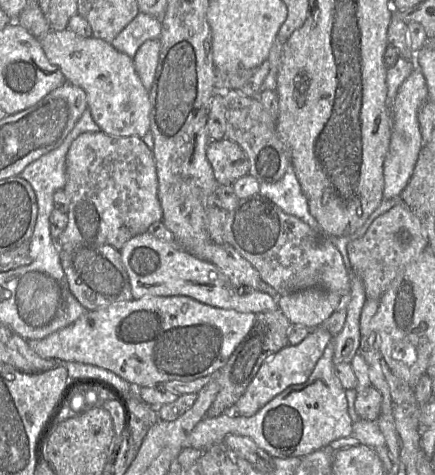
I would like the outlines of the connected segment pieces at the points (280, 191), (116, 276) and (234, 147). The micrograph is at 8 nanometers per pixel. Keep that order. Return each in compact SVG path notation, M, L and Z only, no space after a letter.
M292 166L288 167L279 181L261 182L259 193L270 199L286 214L299 218L316 232L320 232L318 222L309 212L307 198Z
M82 242L59 246L59 249L60 262L69 290L86 311L133 300L129 277L122 264L120 251L110 245Z
M226 137L210 141L207 159L219 185L232 185L249 173L247 154L236 142Z

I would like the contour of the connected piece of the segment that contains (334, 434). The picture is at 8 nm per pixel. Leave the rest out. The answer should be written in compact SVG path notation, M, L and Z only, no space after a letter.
M332 339L306 382L289 386L253 416L245 417L232 413L222 413L217 417L205 417L185 439L184 448L205 451L214 445L223 445L224 438L234 434L250 438L272 458L304 457L317 450L326 448L334 440L351 436L353 434L353 422L348 413L346 393L333 372L334 350L335 343L334 339Z

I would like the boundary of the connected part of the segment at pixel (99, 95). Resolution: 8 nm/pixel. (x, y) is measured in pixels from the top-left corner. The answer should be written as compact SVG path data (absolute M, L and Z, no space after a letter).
M68 28L60 31L51 29L43 37L37 39L49 62L61 70L66 81L81 87L86 92L92 118L102 132L117 137L143 137L150 131L149 91L143 86L135 70L132 58L119 52L112 44L102 39L93 36L81 37Z

